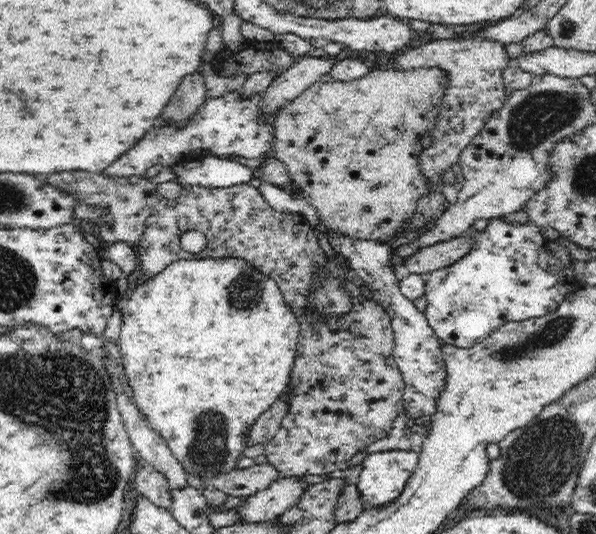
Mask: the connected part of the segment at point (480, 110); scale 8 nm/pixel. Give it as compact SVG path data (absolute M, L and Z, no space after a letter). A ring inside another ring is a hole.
M485 36L471 38L456 38L451 40L429 40L422 44L407 47L400 54L390 68L408 70L408 68L420 68L420 66L443 66L451 74L452 88L448 90L448 96L444 98L440 122L438 128L432 132L433 145L422 153L422 169L432 179L434 192L432 196L424 198L418 204L418 212L408 226L408 230L418 230L426 224L428 218L440 216L449 206L442 195L442 178L440 172L455 168L458 153L462 152L472 135L480 130L484 119L490 111L496 110L504 98L502 84L502 70L507 68L511 61L506 55L506 42L499 42Z

